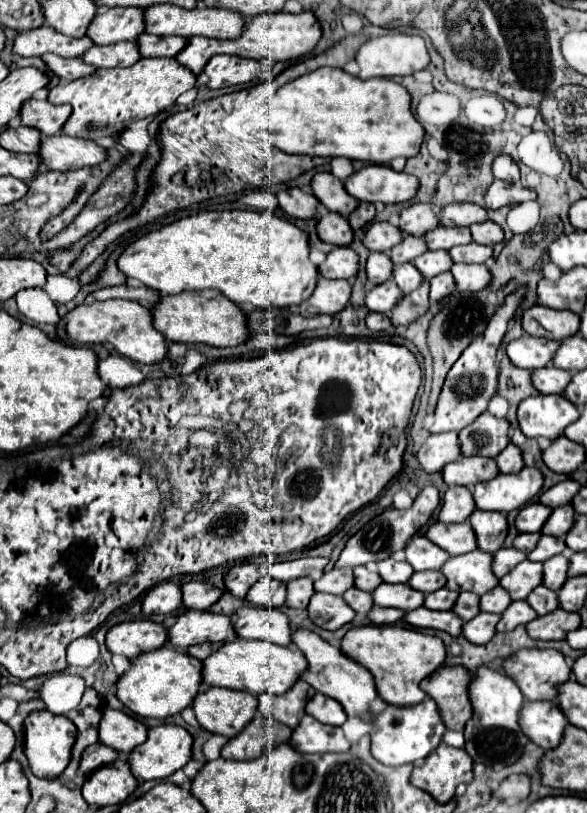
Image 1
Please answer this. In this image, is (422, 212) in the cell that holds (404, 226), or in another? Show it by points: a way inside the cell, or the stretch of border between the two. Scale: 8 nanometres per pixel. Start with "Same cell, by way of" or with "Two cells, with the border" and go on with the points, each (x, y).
Same cell, by way of (412, 225), (413, 214)

